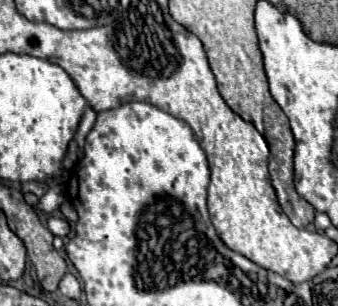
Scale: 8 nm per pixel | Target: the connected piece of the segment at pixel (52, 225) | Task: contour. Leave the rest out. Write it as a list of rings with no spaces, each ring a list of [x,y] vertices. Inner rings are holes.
[[[48,217],[48,221],[46,221],[46,227],[48,227],[48,231],[52,233],[52,235],[58,235],[58,237],[64,237],[64,235],[68,235],[68,231],[70,231],[70,225],[68,225],[68,221],[64,221],[64,219],[58,219],[58,217]]]

